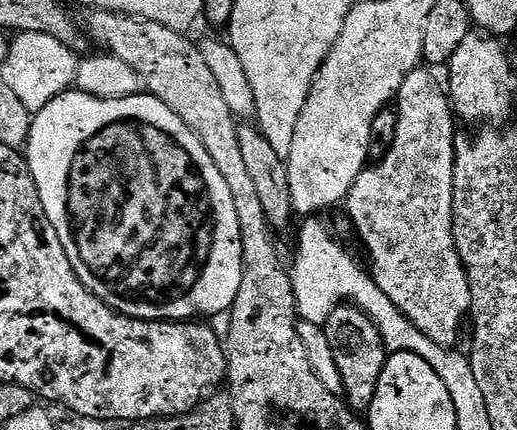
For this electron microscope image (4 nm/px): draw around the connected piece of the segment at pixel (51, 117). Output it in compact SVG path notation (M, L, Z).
M69 90L51 100L43 110L32 117L32 128L26 137L26 159L38 194L42 198L46 218L50 218L51 223L62 218L66 200L66 172L74 150L82 140L94 140L94 132L102 128L102 124L110 122L110 116L114 120L120 112L118 104L112 104L110 108L110 104L106 102L118 102L118 98L92 96L89 92Z

